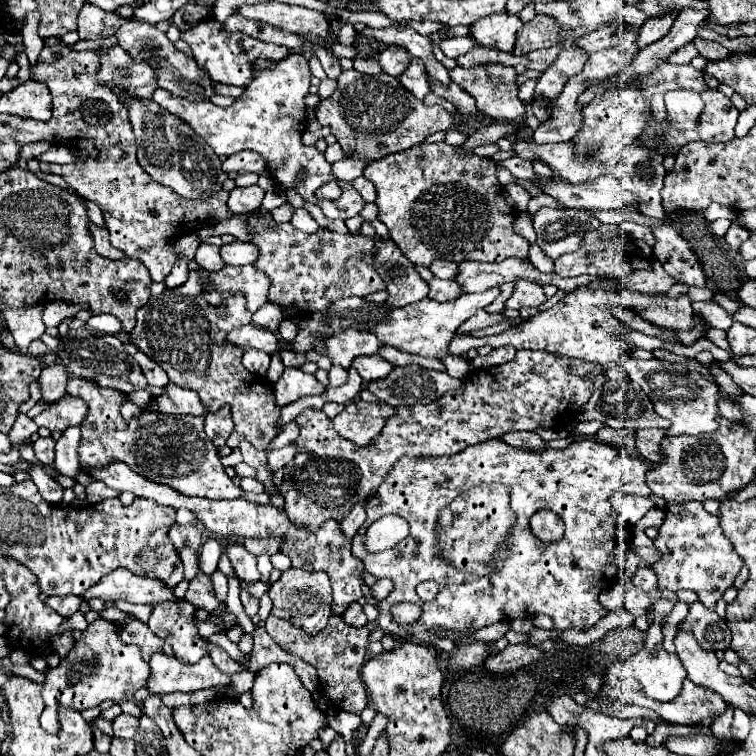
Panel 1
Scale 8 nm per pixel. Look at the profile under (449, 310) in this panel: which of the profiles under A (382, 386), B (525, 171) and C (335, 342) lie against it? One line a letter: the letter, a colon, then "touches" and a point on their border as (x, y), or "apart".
A: touches (452, 376)
B: apart
C: touches (363, 330)

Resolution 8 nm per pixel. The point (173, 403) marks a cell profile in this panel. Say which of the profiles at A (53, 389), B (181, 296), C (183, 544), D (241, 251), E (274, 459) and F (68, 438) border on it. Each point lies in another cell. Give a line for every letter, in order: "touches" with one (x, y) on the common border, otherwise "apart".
A: apart
B: touches (193, 390)
C: apart
D: apart
E: apart
F: apart

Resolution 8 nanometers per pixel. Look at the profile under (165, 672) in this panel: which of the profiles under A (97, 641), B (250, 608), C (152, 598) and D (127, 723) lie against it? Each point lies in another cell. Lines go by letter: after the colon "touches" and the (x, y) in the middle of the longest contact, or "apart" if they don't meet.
A: touches (149, 673)
B: apart
C: apart
D: apart

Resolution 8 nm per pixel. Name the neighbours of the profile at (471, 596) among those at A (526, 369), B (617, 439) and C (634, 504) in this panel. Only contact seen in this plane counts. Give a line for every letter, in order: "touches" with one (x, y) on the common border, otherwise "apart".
A: touches (427, 457)
B: touches (614, 447)
C: touches (612, 504)

